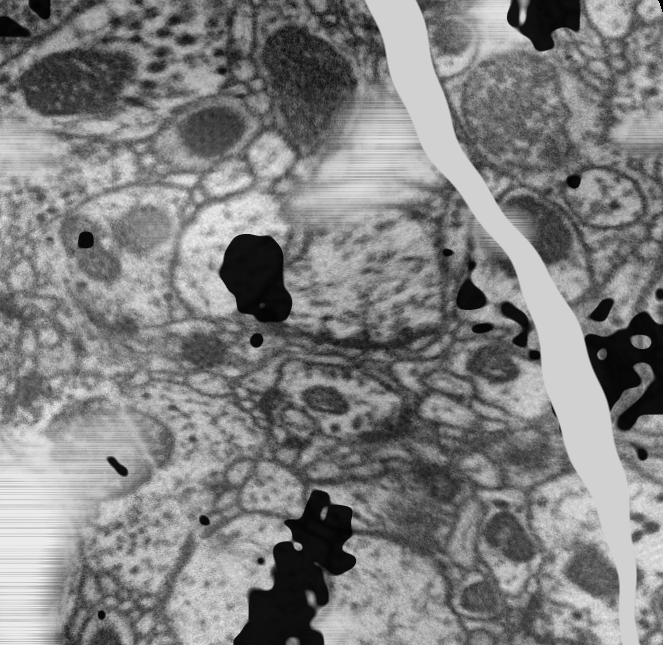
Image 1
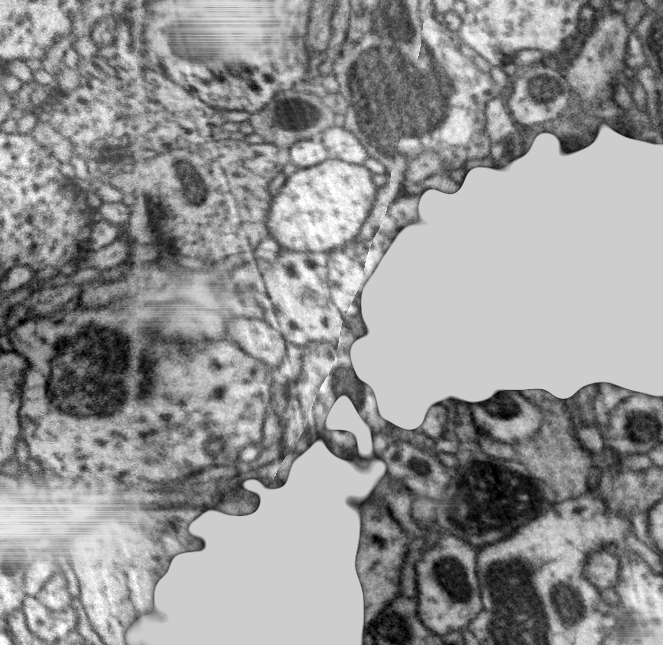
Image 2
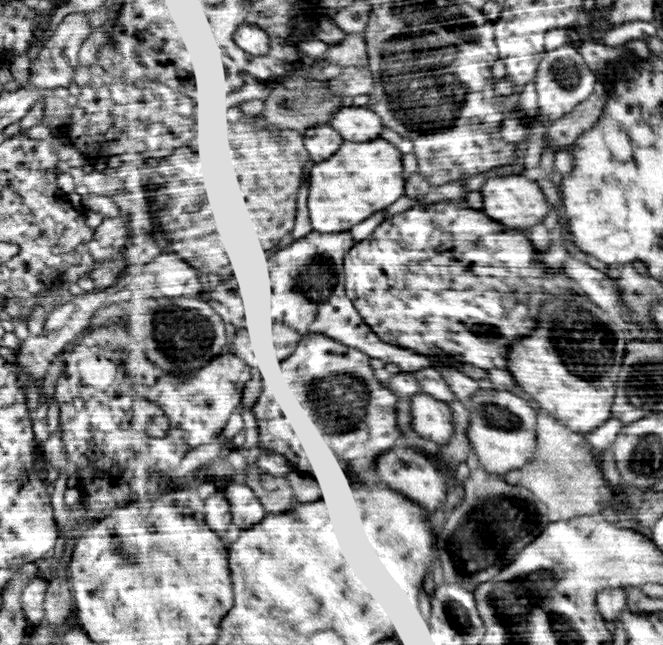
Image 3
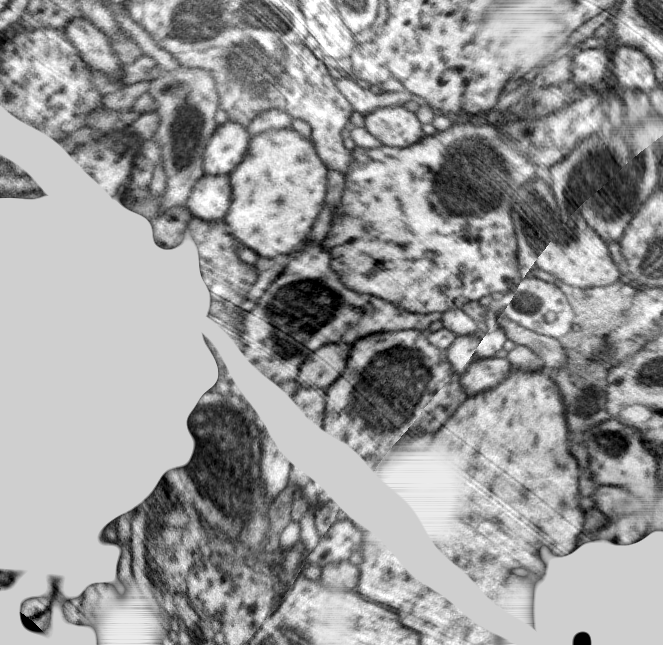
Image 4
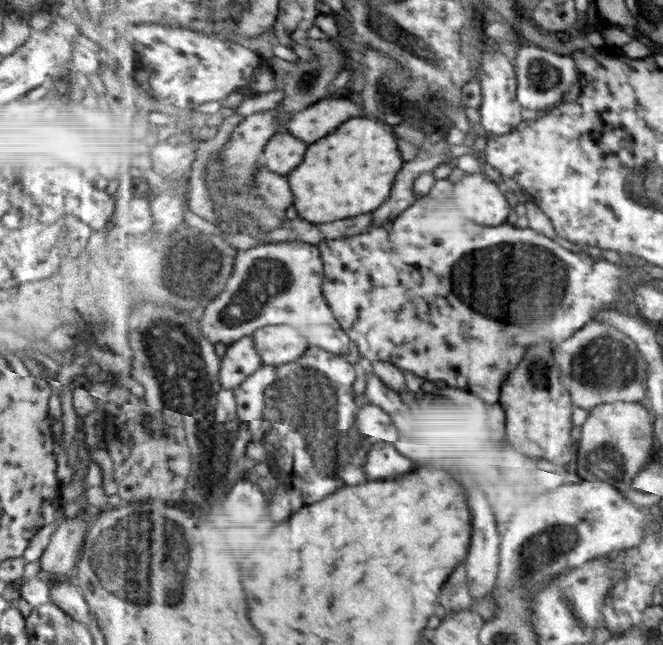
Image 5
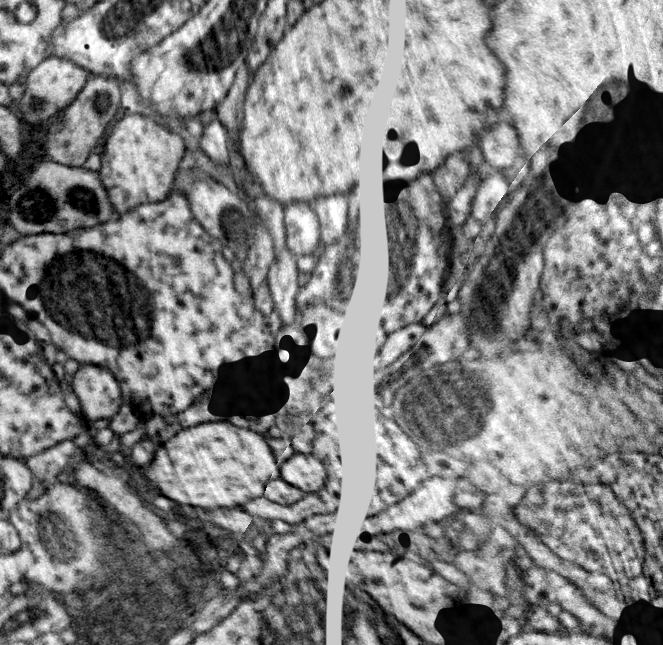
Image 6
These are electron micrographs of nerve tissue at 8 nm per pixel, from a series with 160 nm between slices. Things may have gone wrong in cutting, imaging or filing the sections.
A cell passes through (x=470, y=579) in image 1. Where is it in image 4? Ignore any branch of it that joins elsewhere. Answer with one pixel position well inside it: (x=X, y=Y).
(x=611, y=500)

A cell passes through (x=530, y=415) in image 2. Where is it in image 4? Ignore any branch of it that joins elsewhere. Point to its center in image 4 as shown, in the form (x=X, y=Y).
(x=539, y=304)

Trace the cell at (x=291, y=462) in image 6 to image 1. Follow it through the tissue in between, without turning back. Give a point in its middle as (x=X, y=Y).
(x=230, y=177)

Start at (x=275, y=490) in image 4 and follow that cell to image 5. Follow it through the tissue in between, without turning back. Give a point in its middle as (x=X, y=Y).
(x=241, y=360)

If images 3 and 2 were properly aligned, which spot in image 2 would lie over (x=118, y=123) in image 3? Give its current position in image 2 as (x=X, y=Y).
(x=124, y=120)

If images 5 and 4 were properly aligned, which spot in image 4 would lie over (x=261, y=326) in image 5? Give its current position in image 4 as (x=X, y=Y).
(x=313, y=354)

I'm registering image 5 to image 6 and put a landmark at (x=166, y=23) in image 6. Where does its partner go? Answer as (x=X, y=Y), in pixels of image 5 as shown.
(x=597, y=573)

